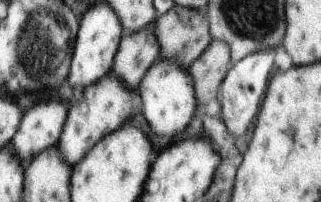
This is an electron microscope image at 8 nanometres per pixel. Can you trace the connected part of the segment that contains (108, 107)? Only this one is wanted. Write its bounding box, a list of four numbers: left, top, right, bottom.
[58,72,133,167]

